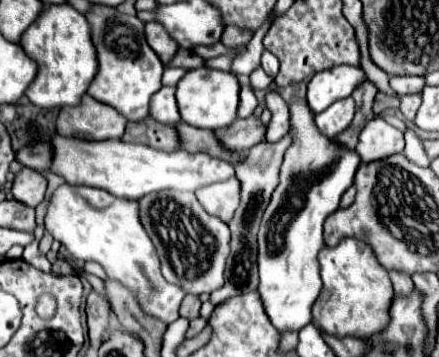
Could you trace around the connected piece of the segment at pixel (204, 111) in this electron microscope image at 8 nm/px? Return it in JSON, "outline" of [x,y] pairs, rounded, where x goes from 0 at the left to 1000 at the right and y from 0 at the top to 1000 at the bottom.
{"outline":[[[435,193],[426,210],[403,232],[403,294],[412,317],[412,339],[458,356],[458,361],[508,361],[522,356],[540,333],[540,305],[544,305],[544,227],[535,210],[517,199],[494,199],[494,193]]]}

